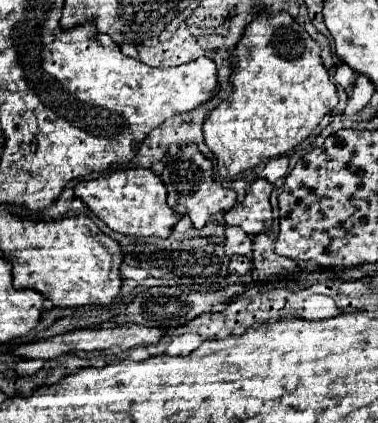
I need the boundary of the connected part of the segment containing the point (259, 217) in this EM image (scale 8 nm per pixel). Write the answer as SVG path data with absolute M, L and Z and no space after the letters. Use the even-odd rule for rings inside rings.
M264 178L254 180L248 186L248 192L240 204L224 214L228 226L240 226L246 234L260 234L272 224L272 208L270 208L270 192L272 184Z

